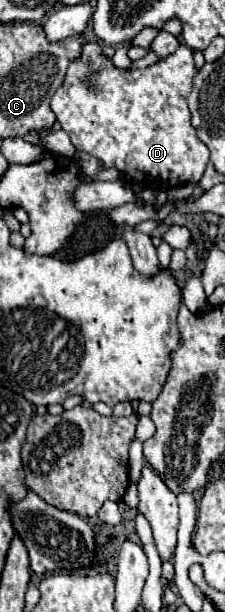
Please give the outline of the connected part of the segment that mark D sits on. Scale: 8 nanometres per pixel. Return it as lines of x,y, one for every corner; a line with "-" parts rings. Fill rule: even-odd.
87,43
81,59
69,65
63,85
51,99
51,109
77,151
97,157
103,167
117,167
127,179
133,181
131,184
197,183
209,163
209,149
197,139
191,125
191,113
187,109
187,95
191,93
195,73
193,51
185,45
179,45
173,55
147,69
117,69
103,55
99,43

